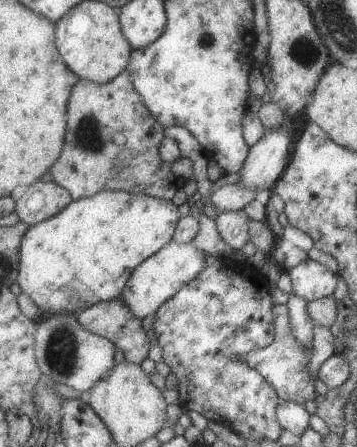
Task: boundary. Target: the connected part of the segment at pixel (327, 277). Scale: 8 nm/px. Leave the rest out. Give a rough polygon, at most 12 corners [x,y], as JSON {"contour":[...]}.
{"contour":[[310,259],[292,267],[292,292],[308,302],[333,296],[337,273]]}

